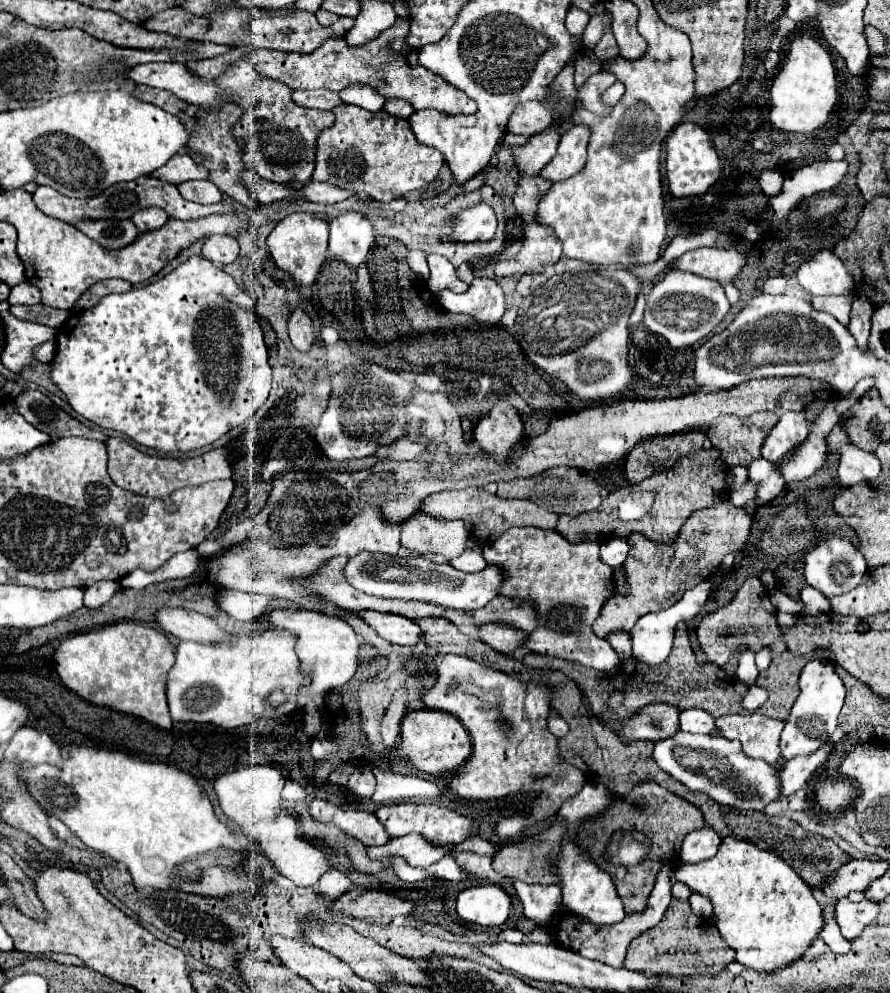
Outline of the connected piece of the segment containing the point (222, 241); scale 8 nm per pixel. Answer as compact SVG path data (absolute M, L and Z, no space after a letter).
M231 234L209 236L203 244L201 256L209 258L215 264L231 264L239 256L239 242Z

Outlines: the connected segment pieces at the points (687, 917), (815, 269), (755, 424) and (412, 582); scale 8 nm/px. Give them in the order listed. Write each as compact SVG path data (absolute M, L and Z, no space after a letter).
M673 900L657 924L631 940L625 968L639 970L639 972L653 972L653 974L667 974L667 976L699 976L699 974L717 974L725 970L735 960L733 950L723 942L719 930L707 918L695 916L691 912L689 902Z
M829 248L807 258L797 268L795 276L803 290L813 296L851 296L855 292L851 274Z
M767 410L749 418L721 416L709 426L707 436L727 466L749 466L753 460L761 458L761 446L777 420L777 414Z
M361 552L349 560L345 566L345 576L349 584L357 590L381 596L381 598L399 598L399 600L419 600L419 602L433 602L445 608L455 610L477 610L485 606L489 600L499 596L499 590L505 582L505 572L501 566L489 564L485 570L475 574L465 574L455 570L451 564L435 564L427 558L415 556L389 556L381 552Z

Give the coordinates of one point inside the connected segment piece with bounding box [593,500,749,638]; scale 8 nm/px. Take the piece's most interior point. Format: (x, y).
(657, 576)

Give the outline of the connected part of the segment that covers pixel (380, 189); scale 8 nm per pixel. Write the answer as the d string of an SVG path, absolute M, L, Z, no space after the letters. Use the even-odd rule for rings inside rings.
M339 104L333 114L337 116L333 126L317 136L315 166L341 166L339 188L363 192L369 198L387 204L437 178L443 166L441 152L417 144L405 118L393 118L385 110L373 114L353 104Z

